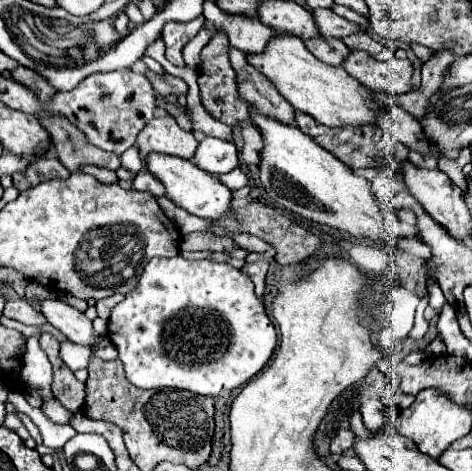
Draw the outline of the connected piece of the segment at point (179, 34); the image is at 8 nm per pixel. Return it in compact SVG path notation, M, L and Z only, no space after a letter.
M199 16L191 22L167 22L167 26L163 26L163 42L167 46L167 60L171 60L175 66L185 66L181 50L183 46L201 30L205 18Z

